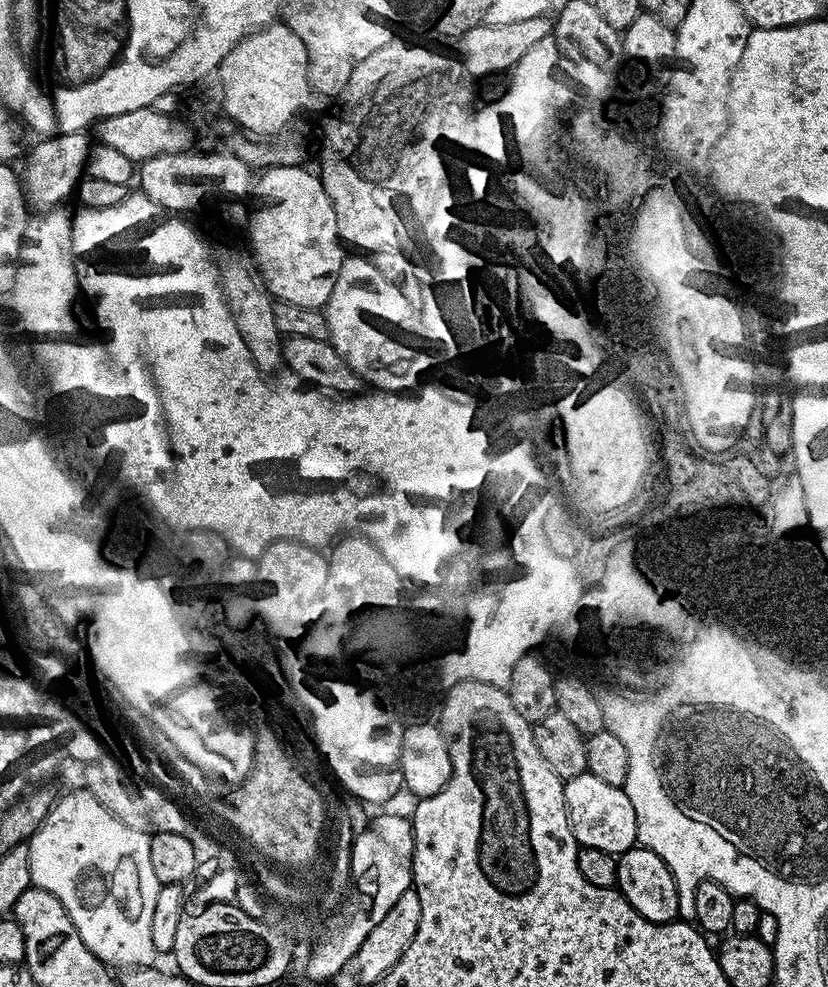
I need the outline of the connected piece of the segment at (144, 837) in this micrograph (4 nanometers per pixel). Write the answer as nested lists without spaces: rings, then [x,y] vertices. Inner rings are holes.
[[[77,790],[77,792],[68,792],[64,797],[57,799],[53,803],[52,809],[46,814],[46,818],[41,822],[40,829],[34,833],[31,840],[27,841],[28,853],[30,854],[30,874],[32,875],[33,885],[37,888],[46,888],[49,892],[53,892],[55,896],[59,896],[61,902],[66,906],[66,910],[71,914],[74,926],[78,930],[78,934],[82,938],[82,942],[88,947],[99,960],[104,961],[109,966],[115,966],[117,969],[125,968],[150,968],[153,967],[154,961],[157,959],[158,953],[154,950],[154,942],[150,942],[150,917],[154,915],[154,902],[158,902],[158,890],[160,889],[160,879],[154,874],[154,866],[150,866],[150,842],[152,836],[142,830],[130,830],[130,826],[126,826],[122,822],[118,822],[118,818],[114,818],[114,814],[110,814],[110,810],[106,810],[106,806],[102,806],[97,802],[89,792]],[[92,878],[100,879],[100,885],[97,886],[96,892],[88,889],[88,883]]]

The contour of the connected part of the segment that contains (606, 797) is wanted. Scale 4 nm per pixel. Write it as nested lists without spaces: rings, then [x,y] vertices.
[[[586,771],[578,774],[578,778],[564,781],[564,801],[579,847],[619,854],[628,852],[637,843],[634,806],[630,806],[630,798],[623,788],[610,786]]]

